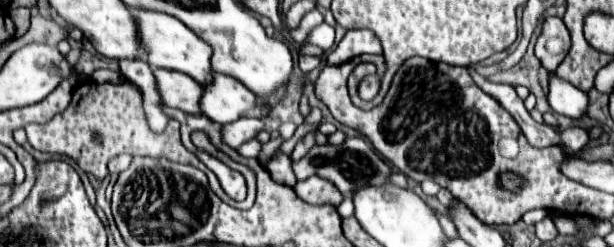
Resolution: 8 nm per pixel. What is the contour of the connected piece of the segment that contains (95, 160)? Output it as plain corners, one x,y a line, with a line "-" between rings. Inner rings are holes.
80,82
74,92
72,92
70,106
62,112
56,114
52,120
46,124
26,124
26,136
32,148
40,152
54,152
54,154
66,154
70,158
76,158
76,164
82,166
86,174
96,176
98,180
108,176
108,162
118,156
118,154
130,154
130,156
152,156
152,158
168,158
172,162
180,164
190,164
203,171
207,178
210,189
218,194
218,197
230,206
247,210
251,208
256,198
256,176
248,166
233,161
228,155
219,151
212,143
208,136
203,132
197,132
197,147
218,157
233,170
238,170
246,181
247,196
241,202
230,198
217,177
205,166
199,158
192,152
186,150
180,142
180,122
172,120
166,128
164,134
154,134
146,126
144,120
144,110
142,110
142,98
138,92
138,86
132,82
122,82
122,84
98,84
98,82
-
203,137
203,138
200,138

